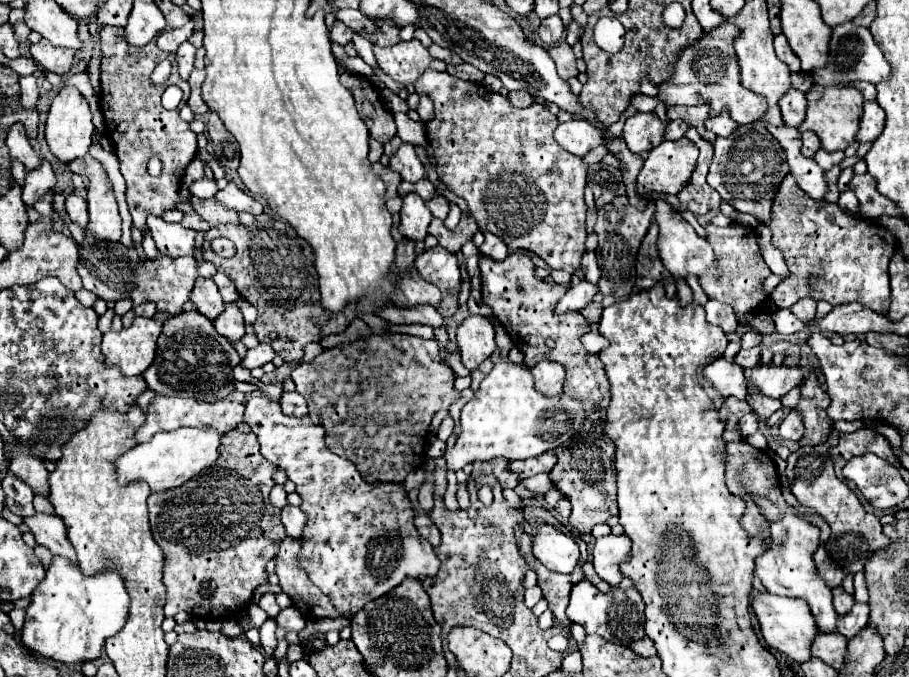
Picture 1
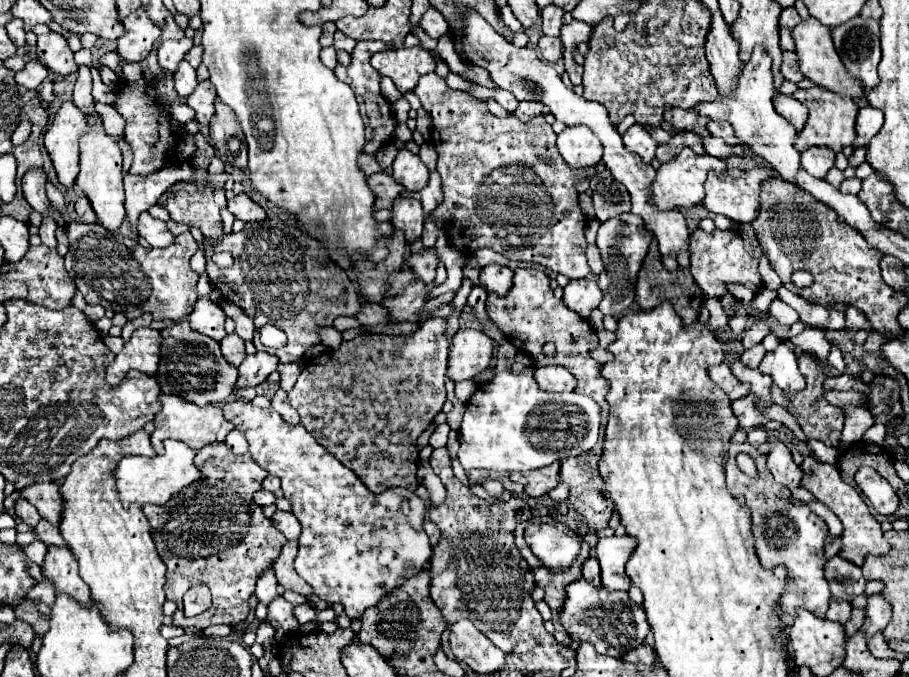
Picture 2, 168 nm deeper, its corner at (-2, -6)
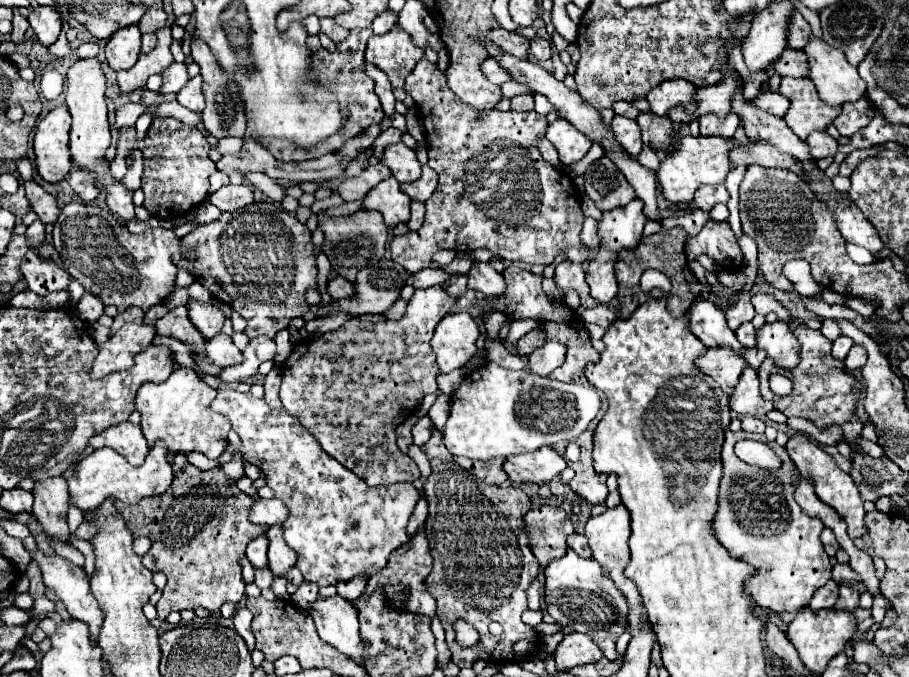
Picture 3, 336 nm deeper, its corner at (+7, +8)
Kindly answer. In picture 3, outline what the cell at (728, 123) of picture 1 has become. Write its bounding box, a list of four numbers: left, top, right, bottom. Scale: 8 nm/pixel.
[698,112,740,138]

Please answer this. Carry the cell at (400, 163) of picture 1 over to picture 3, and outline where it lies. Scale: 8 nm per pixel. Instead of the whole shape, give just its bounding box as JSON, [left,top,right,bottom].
[382,142,420,182]

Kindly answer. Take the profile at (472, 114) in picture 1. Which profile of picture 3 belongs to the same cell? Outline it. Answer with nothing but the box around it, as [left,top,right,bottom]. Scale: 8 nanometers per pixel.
[390,58,588,274]

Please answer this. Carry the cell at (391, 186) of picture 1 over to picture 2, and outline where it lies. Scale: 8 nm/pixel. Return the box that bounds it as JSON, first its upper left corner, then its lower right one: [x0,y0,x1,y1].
[369,172,403,210]

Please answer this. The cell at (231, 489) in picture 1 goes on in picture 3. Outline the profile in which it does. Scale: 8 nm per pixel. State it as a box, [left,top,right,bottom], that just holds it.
[116,452,268,620]

